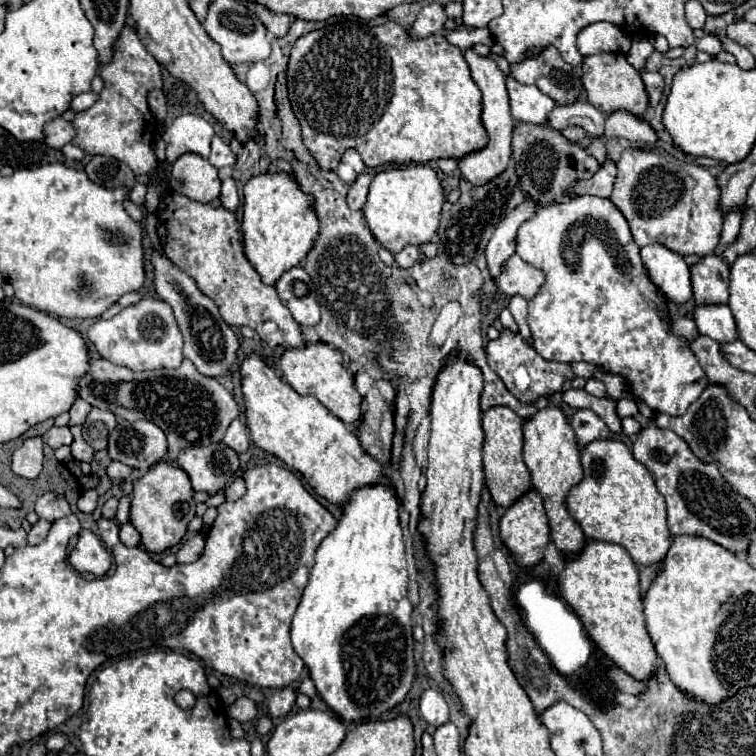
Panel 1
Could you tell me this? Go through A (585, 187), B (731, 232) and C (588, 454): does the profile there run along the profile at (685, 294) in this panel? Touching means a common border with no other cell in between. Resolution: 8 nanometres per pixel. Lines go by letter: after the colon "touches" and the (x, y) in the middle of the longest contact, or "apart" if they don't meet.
A: apart
B: apart
C: apart

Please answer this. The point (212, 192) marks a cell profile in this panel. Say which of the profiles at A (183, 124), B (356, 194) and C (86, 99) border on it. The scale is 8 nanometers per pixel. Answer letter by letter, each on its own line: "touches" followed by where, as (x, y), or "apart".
A: touches (187, 153)
B: apart
C: apart

